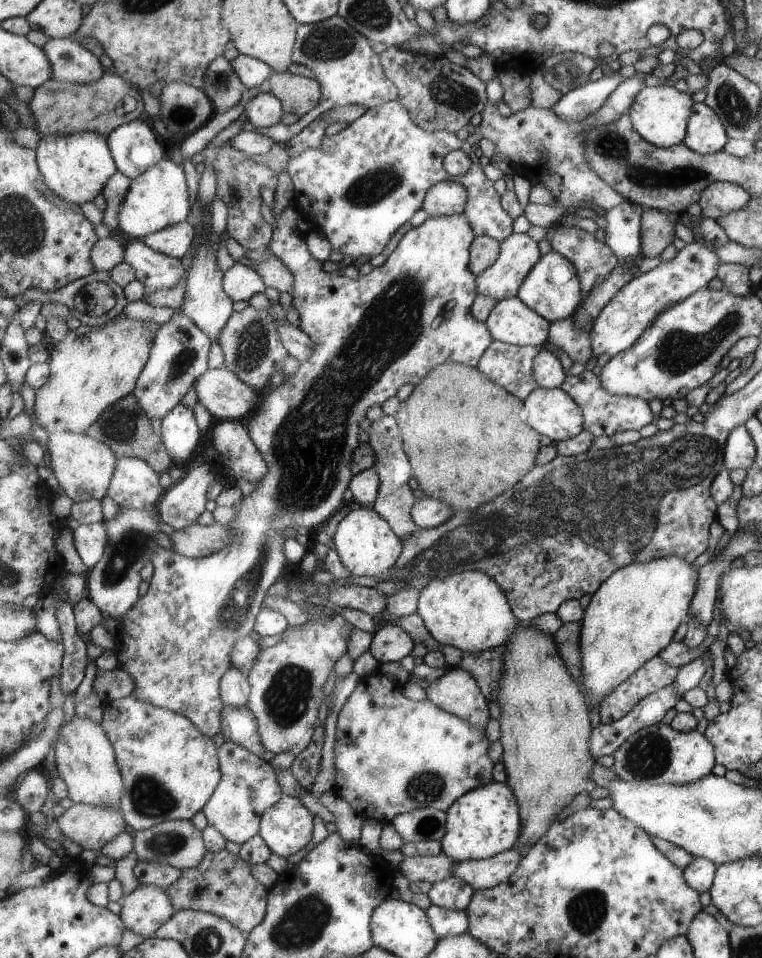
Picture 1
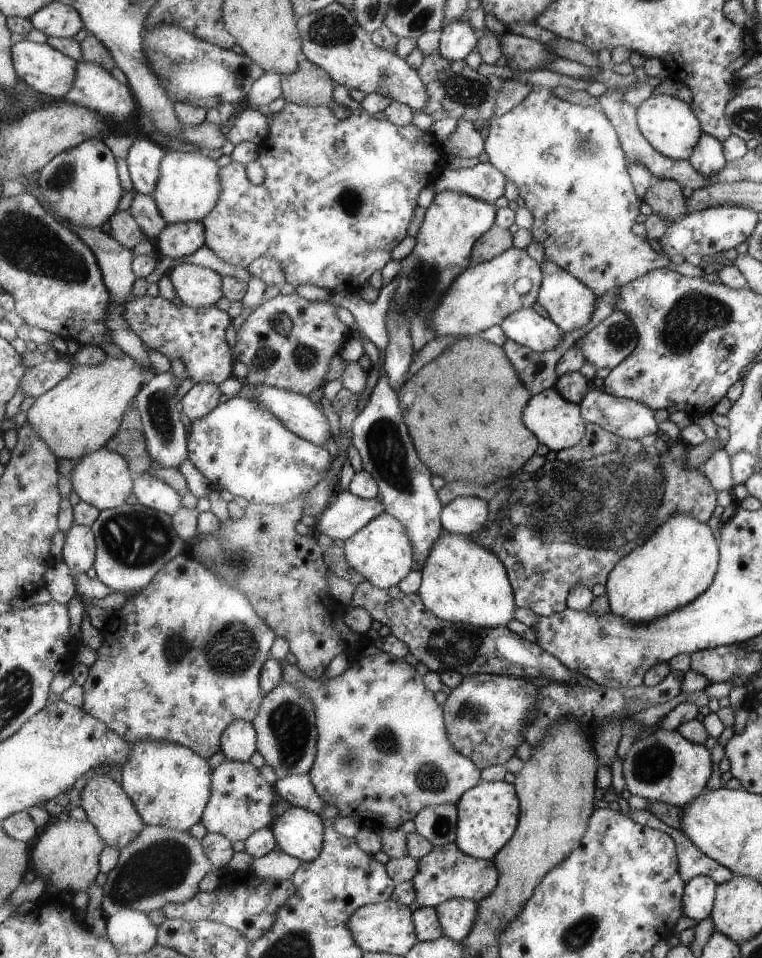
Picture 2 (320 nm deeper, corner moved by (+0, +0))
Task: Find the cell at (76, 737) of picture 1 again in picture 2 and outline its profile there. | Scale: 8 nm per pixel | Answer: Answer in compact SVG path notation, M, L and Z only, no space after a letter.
M97 776L89 780L86 789L82 792L82 806L87 820L91 821L97 828L98 833L110 847L123 850L129 847L146 827L146 822L139 814L134 800L125 792L121 784L109 778L109 776Z

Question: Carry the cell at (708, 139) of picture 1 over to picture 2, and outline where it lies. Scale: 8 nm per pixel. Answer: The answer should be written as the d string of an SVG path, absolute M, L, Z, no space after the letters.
M704 134L695 147L693 156L688 160L704 177L711 177L726 166L722 141Z

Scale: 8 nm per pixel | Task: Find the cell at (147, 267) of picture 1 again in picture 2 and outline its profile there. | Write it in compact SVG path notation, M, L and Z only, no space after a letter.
M181 263L166 274L180 300L191 307L213 307L224 296L224 281L215 269Z

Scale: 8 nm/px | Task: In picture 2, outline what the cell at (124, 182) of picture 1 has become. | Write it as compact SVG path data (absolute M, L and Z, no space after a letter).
M137 193L129 210L133 213L133 216L150 240L157 240L163 230L167 228L168 222L162 215L153 195Z

